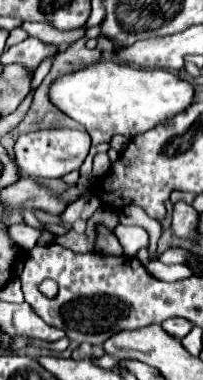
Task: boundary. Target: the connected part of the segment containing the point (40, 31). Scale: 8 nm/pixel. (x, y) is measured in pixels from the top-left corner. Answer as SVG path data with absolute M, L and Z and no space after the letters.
M23 22L21 28L29 34L35 36L39 40L45 40L49 44L69 44L75 42L77 38L81 38L85 34L85 28L77 28L77 30L69 30L69 32L61 32L49 24L31 24L31 22Z

